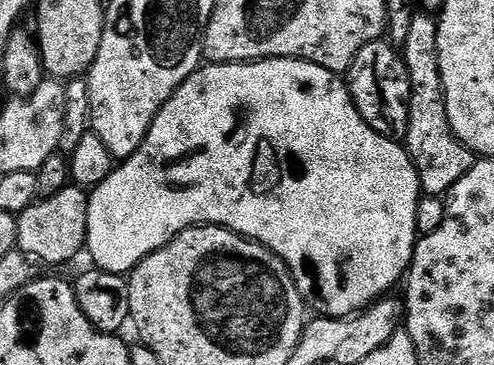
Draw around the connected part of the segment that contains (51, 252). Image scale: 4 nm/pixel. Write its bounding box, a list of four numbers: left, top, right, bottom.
[17,185,88,264]

